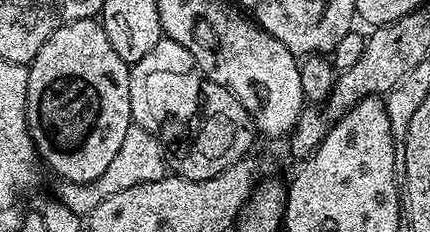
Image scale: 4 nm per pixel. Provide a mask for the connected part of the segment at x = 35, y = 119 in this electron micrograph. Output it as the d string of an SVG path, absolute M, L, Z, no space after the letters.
M98 18L82 19L73 21L69 25L61 25L61 29L57 29L57 33L53 33L49 37L49 41L45 41L45 45L41 45L41 49L37 49L37 57L33 57L33 61L27 67L27 128L31 130L31 139L36 145L40 160L46 166L48 163L59 174L58 178L62 182L92 183L97 181L97 177L101 177L101 173L105 173L105 169L109 169L113 156L117 154L117 149L121 149L121 145L125 141L125 133L129 133L129 129L133 126L129 109L130 72L131 68L127 62L121 57L117 57L117 49L113 49L113 45L109 45L109 37L105 37L105 29Z

